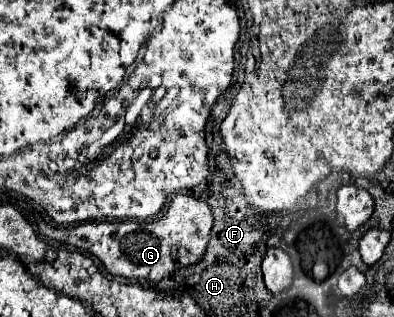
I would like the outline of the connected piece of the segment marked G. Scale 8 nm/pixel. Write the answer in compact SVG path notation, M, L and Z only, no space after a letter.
M178 194L172 198L166 214L150 222L86 222L72 228L54 228L50 224L40 224L40 232L48 238L92 252L100 258L110 274L158 282L178 268L172 258L174 244L182 244L182 266L188 266L202 258L210 240L212 226L213 215L206 202Z

